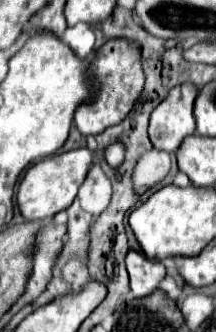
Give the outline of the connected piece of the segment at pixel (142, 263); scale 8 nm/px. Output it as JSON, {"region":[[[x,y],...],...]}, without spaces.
{"region":[[[137,251],[127,253],[127,271],[131,277],[131,291],[135,297],[151,295],[165,277],[163,263],[153,261]]]}

